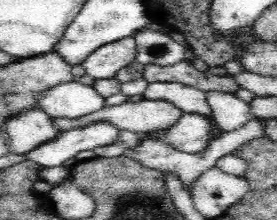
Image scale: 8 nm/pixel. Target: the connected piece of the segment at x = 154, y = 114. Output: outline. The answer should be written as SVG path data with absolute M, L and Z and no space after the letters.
M145 99L131 102L126 101L113 107L104 107L83 117L69 119L56 117L52 122L60 131L66 132L75 128L82 128L96 121L109 121L119 130L126 129L144 135L155 130L163 130L175 125L184 114L184 110L175 106L173 102L158 99Z

